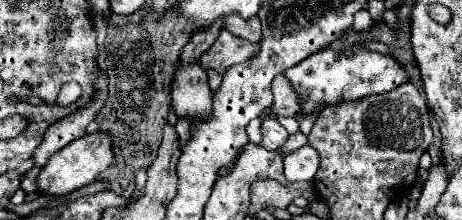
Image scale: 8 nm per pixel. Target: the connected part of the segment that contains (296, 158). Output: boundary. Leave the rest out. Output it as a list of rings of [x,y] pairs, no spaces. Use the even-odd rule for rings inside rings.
[[[305,145],[285,155],[287,181],[311,181],[317,169],[319,169],[319,155],[311,145]]]

